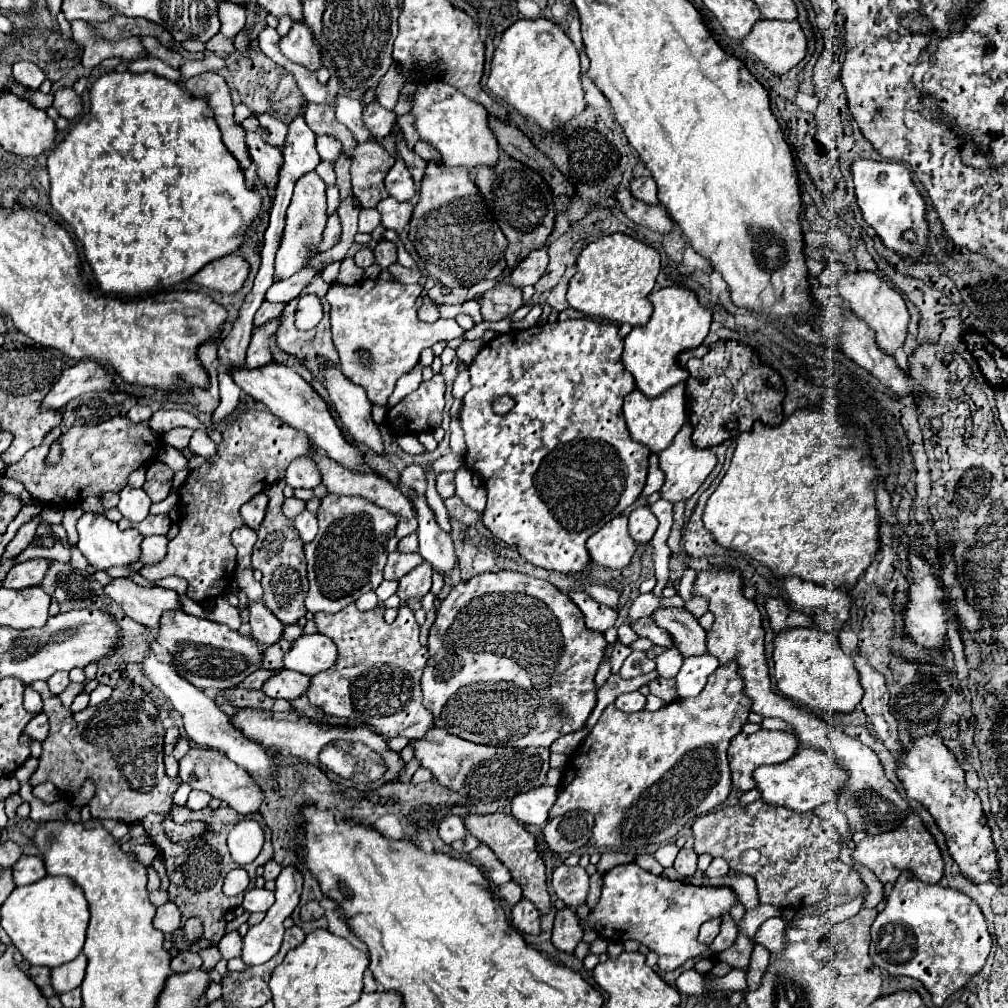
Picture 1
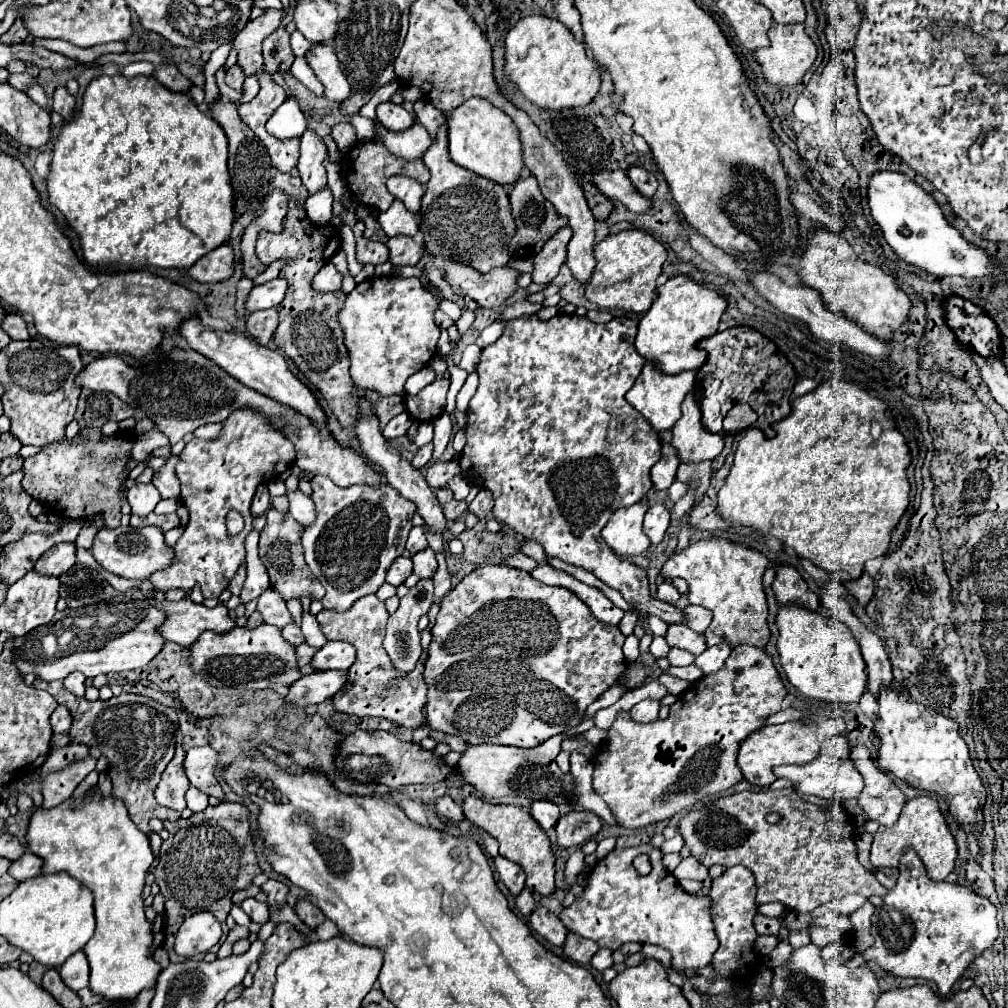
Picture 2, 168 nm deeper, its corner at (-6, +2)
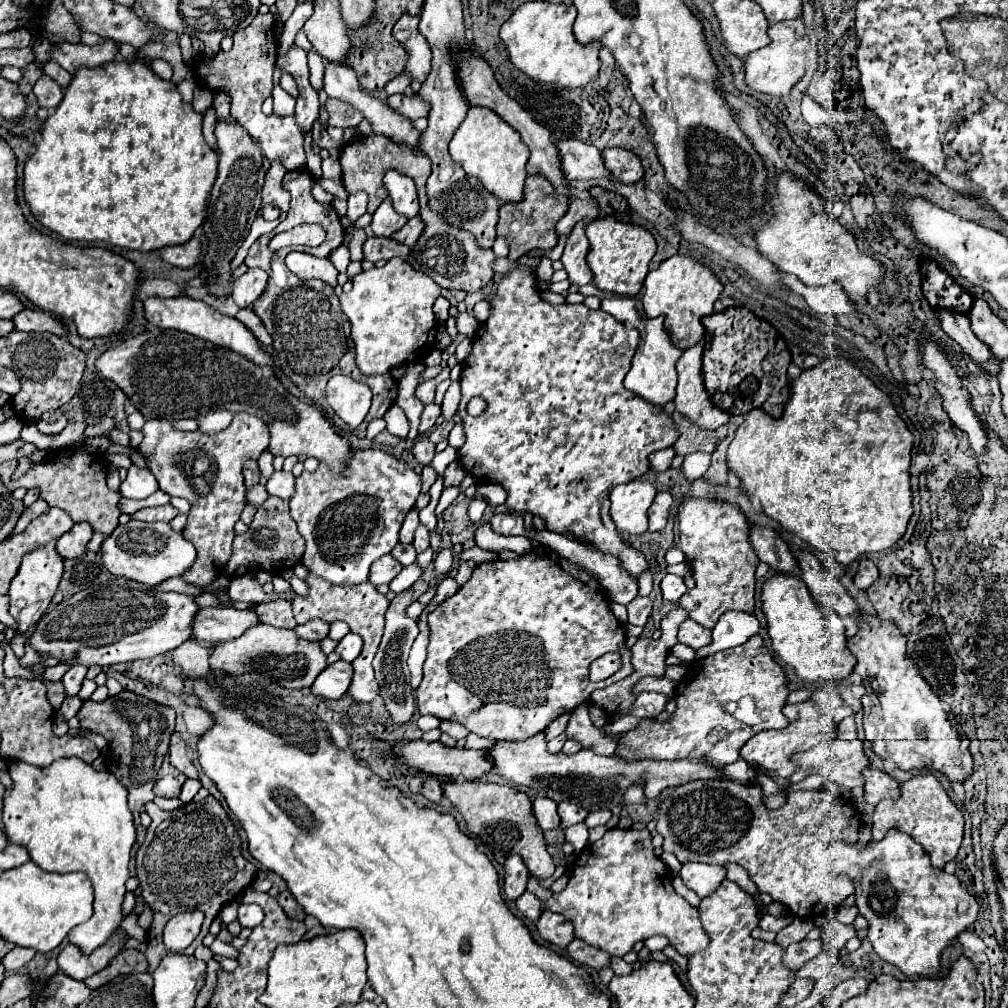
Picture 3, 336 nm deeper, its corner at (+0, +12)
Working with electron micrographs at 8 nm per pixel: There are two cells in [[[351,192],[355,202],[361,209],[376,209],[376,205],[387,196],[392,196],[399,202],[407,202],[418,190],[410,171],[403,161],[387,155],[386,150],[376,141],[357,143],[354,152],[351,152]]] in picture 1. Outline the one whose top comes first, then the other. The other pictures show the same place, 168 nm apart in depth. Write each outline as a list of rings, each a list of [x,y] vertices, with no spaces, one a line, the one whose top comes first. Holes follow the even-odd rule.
[[[376,141],[357,143],[356,149],[351,152],[349,171],[351,174],[351,192],[361,209],[376,209],[376,205],[388,196],[384,187],[384,178],[393,168],[395,161],[396,159],[387,155],[386,150]]]
[[[396,160],[392,169],[384,178],[384,187],[388,196],[392,196],[399,202],[407,202],[418,190],[418,186],[414,183],[414,179],[410,175],[410,171],[403,164],[403,161]]]

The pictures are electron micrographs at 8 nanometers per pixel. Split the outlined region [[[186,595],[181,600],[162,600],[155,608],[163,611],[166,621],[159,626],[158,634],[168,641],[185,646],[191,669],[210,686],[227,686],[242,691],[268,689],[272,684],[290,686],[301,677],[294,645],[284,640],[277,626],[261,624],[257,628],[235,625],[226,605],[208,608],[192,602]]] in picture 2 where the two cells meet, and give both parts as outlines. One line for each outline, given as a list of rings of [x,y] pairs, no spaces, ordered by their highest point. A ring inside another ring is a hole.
[[[186,595],[181,600],[162,600],[156,602],[155,608],[163,611],[166,621],[159,626],[158,634],[168,641],[185,646],[186,649],[199,638],[204,630],[213,633],[228,633],[235,627],[235,620],[228,614],[226,605],[208,608],[204,604],[192,602]]]
[[[266,623],[254,629],[235,625],[233,630],[222,634],[204,630],[187,650],[191,669],[213,687],[254,691],[268,689],[272,684],[288,687],[301,677],[294,645],[284,640],[277,626]]]

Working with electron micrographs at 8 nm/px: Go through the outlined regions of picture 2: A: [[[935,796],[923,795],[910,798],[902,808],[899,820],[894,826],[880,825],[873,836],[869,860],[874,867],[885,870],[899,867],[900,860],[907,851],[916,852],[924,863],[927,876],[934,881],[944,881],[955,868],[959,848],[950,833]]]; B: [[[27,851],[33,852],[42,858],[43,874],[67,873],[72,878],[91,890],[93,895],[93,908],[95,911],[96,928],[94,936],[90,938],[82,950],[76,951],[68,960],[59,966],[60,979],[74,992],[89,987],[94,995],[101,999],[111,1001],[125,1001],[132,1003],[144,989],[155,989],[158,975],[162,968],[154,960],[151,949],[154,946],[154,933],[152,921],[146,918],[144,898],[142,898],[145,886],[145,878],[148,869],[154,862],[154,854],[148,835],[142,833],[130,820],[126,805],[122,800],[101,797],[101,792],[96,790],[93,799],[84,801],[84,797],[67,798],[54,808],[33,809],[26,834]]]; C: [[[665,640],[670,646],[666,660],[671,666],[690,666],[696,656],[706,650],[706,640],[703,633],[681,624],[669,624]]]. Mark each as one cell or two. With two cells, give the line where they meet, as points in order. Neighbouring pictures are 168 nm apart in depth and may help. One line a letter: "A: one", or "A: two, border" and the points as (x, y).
A: one
B: two, border (82, 949), (89, 965), (89, 986)
C: two, border (670, 647), (675, 646), (687, 649), (695, 656)

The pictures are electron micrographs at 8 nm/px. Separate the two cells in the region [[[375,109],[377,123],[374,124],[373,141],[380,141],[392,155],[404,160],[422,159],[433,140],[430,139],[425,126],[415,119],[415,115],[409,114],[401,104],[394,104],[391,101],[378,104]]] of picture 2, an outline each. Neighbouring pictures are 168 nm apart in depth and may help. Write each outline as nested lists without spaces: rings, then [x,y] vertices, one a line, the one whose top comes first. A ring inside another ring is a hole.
[[[384,102],[378,104],[376,110],[377,123],[382,124],[384,128],[391,131],[401,131],[413,126],[416,119],[415,115],[409,114],[401,104],[394,102]]]
[[[416,120],[413,126],[401,131],[391,131],[382,124],[374,124],[373,141],[381,142],[390,153],[404,160],[422,159],[433,140],[430,139],[425,126]]]

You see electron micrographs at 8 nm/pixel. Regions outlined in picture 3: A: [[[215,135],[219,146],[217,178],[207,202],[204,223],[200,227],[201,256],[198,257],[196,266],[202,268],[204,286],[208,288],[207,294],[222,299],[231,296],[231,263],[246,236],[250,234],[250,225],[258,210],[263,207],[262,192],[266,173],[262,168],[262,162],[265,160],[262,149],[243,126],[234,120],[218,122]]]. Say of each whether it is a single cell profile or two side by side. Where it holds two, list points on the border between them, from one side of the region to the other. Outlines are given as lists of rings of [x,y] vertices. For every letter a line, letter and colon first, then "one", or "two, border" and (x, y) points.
A: one

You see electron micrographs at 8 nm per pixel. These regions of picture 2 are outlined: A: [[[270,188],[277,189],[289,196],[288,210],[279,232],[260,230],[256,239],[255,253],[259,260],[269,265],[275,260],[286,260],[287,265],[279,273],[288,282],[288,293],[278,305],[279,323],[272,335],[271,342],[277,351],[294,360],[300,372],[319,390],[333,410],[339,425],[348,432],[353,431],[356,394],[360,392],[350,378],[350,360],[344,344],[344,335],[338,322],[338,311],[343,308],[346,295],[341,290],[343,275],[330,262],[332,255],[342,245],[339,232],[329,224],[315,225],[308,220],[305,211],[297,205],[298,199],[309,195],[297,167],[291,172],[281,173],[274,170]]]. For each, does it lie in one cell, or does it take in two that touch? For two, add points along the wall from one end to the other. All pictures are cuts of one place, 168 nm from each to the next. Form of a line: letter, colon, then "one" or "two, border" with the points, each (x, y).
A: two, border (328, 260), (313, 276), (311, 285), (320, 291), (340, 289)

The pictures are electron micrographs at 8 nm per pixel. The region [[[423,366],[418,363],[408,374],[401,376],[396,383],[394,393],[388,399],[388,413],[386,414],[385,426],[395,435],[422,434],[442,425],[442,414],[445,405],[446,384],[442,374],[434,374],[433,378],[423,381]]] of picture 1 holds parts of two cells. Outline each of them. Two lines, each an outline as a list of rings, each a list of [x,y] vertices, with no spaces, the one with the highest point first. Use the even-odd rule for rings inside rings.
[[[418,363],[414,369],[408,374],[401,376],[396,383],[394,393],[388,399],[388,406],[393,406],[401,402],[404,397],[410,395],[414,390],[418,389],[423,381],[422,378],[423,366]]]
[[[442,374],[422,381],[418,389],[398,404],[389,406],[385,426],[395,435],[422,434],[442,425],[446,384]]]

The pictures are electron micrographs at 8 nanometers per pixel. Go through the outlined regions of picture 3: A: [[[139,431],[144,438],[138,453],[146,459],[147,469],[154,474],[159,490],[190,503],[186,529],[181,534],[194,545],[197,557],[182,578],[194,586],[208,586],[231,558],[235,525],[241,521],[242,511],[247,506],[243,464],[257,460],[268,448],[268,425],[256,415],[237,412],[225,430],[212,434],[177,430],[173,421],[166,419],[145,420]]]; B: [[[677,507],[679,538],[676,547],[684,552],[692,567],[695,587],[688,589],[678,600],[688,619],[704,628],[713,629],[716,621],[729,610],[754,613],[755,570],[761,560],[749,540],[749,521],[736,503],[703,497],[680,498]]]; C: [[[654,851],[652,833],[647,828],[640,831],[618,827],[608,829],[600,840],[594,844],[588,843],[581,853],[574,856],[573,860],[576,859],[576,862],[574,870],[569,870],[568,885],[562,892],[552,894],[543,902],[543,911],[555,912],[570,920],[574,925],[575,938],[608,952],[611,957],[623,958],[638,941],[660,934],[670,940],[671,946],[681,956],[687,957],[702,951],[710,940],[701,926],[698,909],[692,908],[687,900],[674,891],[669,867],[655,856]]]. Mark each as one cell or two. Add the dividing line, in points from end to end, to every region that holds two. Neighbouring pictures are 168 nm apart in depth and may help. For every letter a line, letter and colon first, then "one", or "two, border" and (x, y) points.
A: one
B: one
C: one

